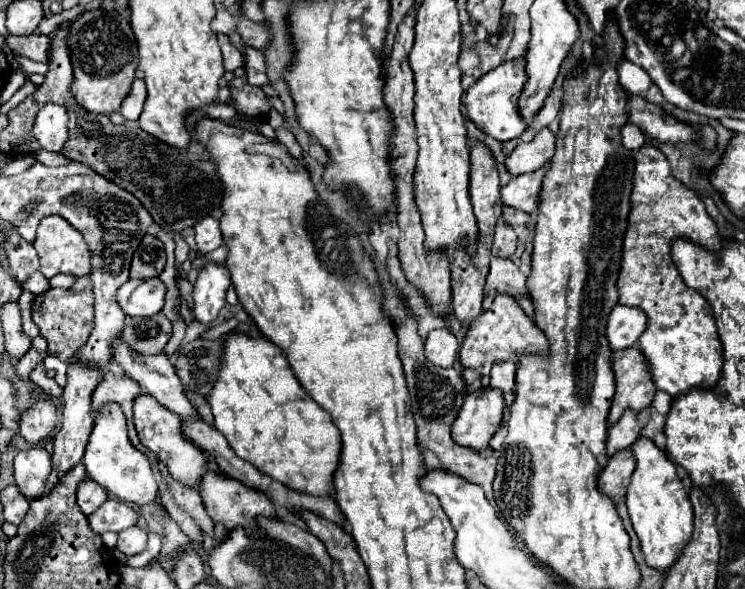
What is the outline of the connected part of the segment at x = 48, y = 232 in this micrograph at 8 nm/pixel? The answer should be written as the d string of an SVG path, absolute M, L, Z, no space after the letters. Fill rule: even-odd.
M60 215L42 217L34 247L40 257L40 273L48 279L58 273L72 273L76 277L86 277L90 273L90 251L86 241L82 239L82 233L66 223L66 219L62 219Z

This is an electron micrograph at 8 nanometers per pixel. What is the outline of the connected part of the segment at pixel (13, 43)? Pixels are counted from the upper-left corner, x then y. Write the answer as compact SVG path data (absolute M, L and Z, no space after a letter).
M8 35L6 45L18 53L24 55L32 61L48 63L48 53L50 53L50 37L48 35L28 35L28 37L18 37L18 35Z

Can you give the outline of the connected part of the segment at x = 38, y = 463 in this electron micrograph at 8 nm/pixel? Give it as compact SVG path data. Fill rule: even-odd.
M42 447L20 451L14 459L14 479L26 499L38 499L46 493L48 475L52 471L50 455Z

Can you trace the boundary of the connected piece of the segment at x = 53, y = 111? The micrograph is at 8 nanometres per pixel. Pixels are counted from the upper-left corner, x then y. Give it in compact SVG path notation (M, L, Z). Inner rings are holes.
M54 103L44 105L36 117L34 135L44 149L62 149L68 139L66 109Z

